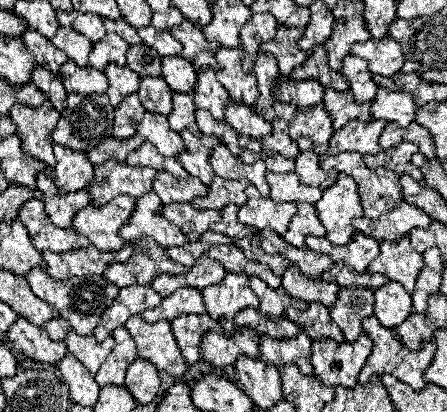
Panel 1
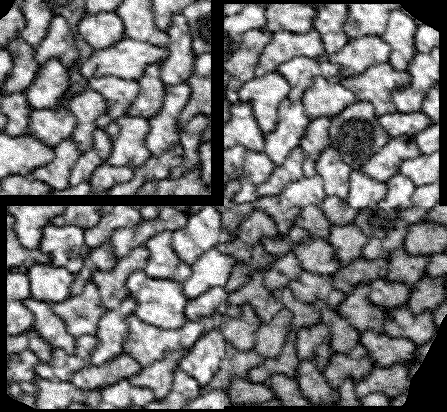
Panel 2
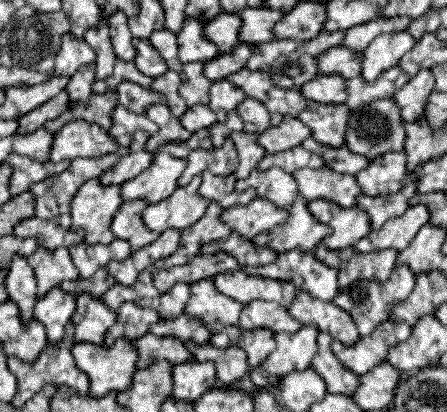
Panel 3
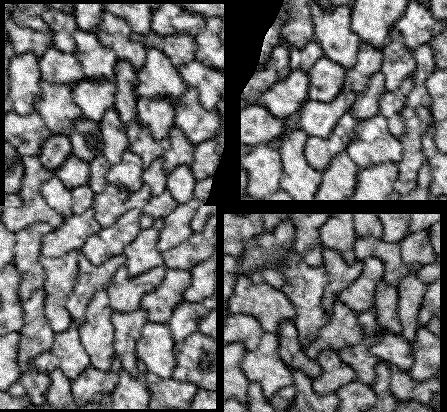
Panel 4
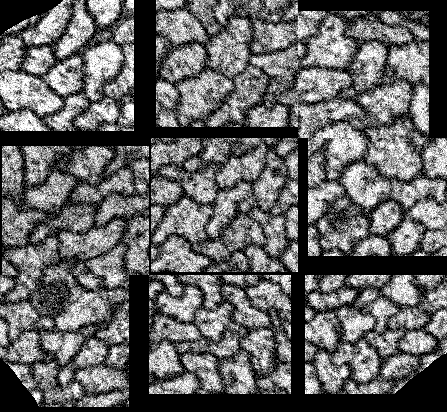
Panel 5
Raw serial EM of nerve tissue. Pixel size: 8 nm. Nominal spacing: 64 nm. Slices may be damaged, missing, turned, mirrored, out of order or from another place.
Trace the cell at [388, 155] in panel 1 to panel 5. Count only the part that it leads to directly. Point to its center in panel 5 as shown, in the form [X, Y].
[64, 346]

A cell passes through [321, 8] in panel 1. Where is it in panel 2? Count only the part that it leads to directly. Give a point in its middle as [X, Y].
[311, 383]

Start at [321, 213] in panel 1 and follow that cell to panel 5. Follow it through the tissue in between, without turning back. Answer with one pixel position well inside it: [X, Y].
[104, 270]

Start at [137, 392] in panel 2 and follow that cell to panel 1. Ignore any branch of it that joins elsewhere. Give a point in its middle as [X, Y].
[435, 177]

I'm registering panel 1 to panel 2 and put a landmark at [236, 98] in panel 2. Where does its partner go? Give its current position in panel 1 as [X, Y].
[127, 248]

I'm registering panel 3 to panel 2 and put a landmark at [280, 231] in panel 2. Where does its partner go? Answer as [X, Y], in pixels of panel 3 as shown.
[232, 134]

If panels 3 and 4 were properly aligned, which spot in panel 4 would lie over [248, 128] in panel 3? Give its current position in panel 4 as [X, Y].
[48, 55]

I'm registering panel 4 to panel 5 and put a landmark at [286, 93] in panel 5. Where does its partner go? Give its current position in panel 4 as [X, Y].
[115, 273]

